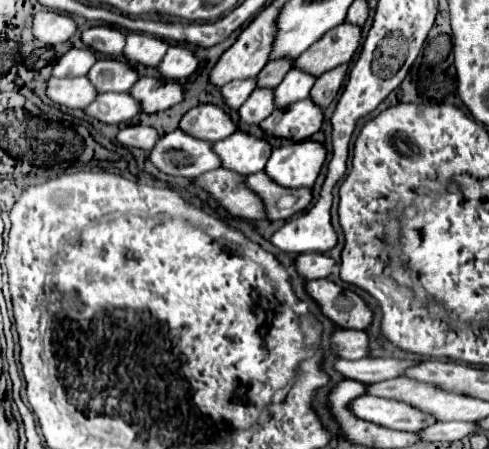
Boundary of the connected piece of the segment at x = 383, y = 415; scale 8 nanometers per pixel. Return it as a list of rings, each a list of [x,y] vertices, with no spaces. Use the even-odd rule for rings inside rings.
[[[358,396],[348,404],[348,410],[360,420],[368,420],[372,424],[402,432],[416,432],[436,422],[432,416],[418,412],[416,408],[404,402],[376,396]]]

